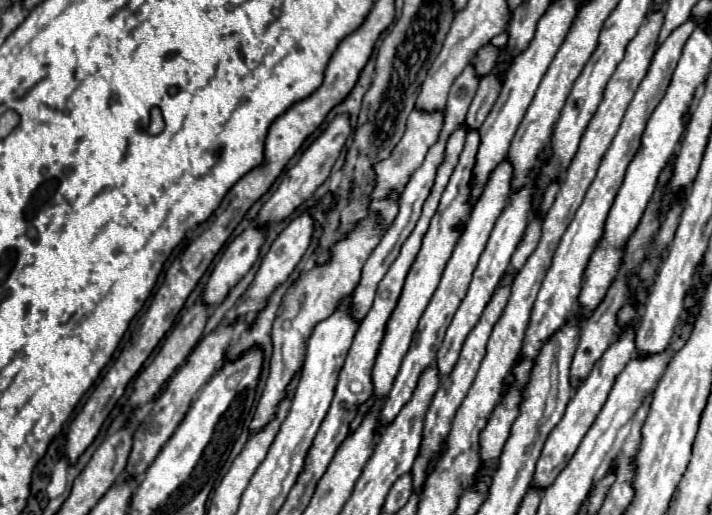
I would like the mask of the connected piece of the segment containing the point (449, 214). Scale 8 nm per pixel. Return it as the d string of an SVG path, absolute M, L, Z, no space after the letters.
M471 129L467 133L467 141L465 141L465 149L459 157L459 163L457 163L457 169L453 171L453 177L449 179L449 185L441 197L441 209L437 209L437 217L433 217L431 225L429 225L429 231L425 235L425 241L421 245L421 253L417 255L417 261L413 263L413 269L409 269L409 277L405 279L405 289L401 293L401 301L397 303L397 309L393 311L393 317L389 319L389 329L385 331L385 341L381 343L381 353L377 353L377 365L373 367L373 385L375 385L375 391L373 391L373 397L361 405L355 421L351 423L351 431L361 423L361 417L363 413L369 409L369 405L373 403L375 397L385 397L389 393L389 389L393 387L393 381L399 373L399 367L401 367L401 361L409 349L409 343L413 339L413 333L417 329L417 323L421 319L421 313L425 311L425 307L429 305L437 285L439 285L439 279L441 279L441 273L459 241L459 237L463 235L463 229L465 229L465 223L473 211L473 205L471 205L471 181L473 181L473 167L475 167L475 157L477 157L477 151L479 151L479 143L481 143L481 137L479 137L479 129Z

